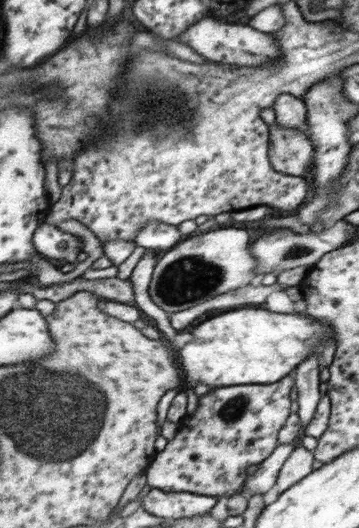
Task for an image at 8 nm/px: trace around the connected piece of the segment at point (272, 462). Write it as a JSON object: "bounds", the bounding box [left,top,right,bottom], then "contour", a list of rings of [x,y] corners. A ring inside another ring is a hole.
{"bounds":[242,443,294,497],"contour":[[[292,443],[278,444],[271,456],[262,461],[257,466],[256,471],[246,478],[242,492],[245,492],[249,497],[255,496],[255,494],[265,494],[275,484],[276,476],[279,474],[283,461],[294,448]]]}

